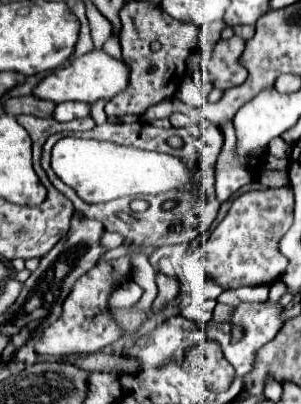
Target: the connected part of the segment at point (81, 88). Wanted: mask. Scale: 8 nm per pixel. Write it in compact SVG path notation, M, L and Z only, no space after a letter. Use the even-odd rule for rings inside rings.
M92 49L90 53L76 57L72 63L54 69L50 75L46 75L36 87L34 95L38 99L46 99L52 103L64 103L64 101L82 101L82 103L94 103L96 99L110 99L124 91L128 85L128 69L118 59L110 57L102 49Z

